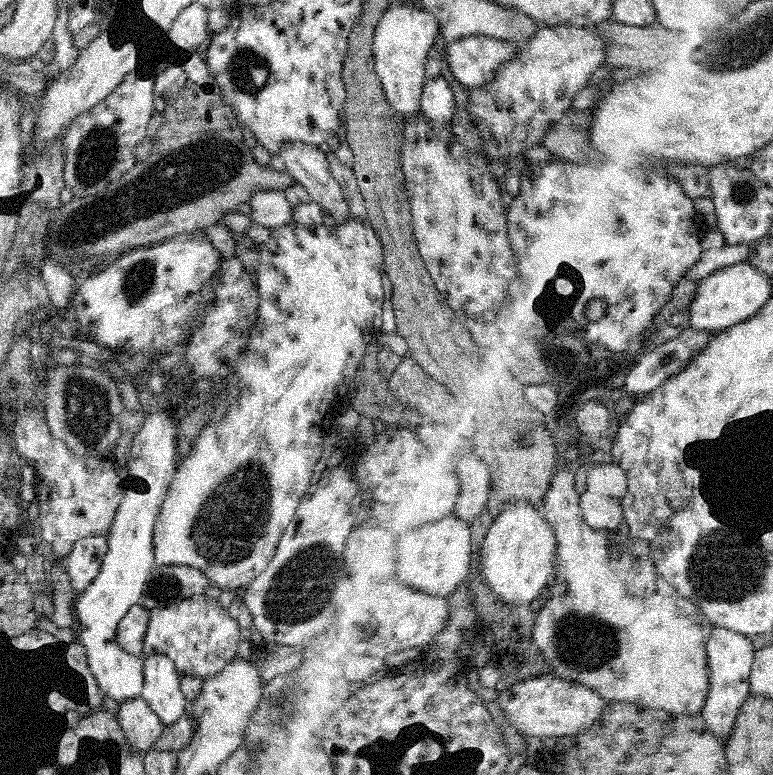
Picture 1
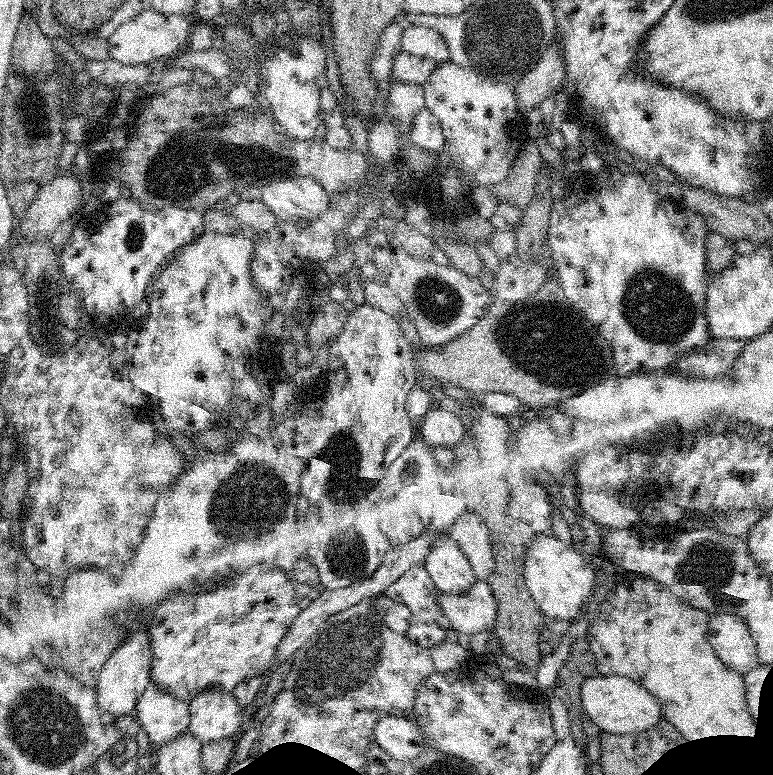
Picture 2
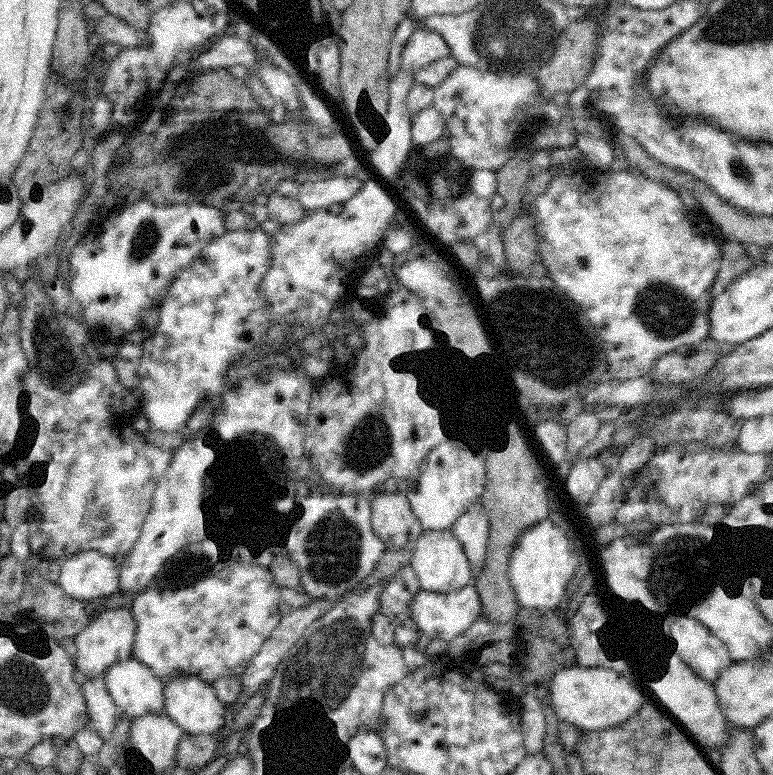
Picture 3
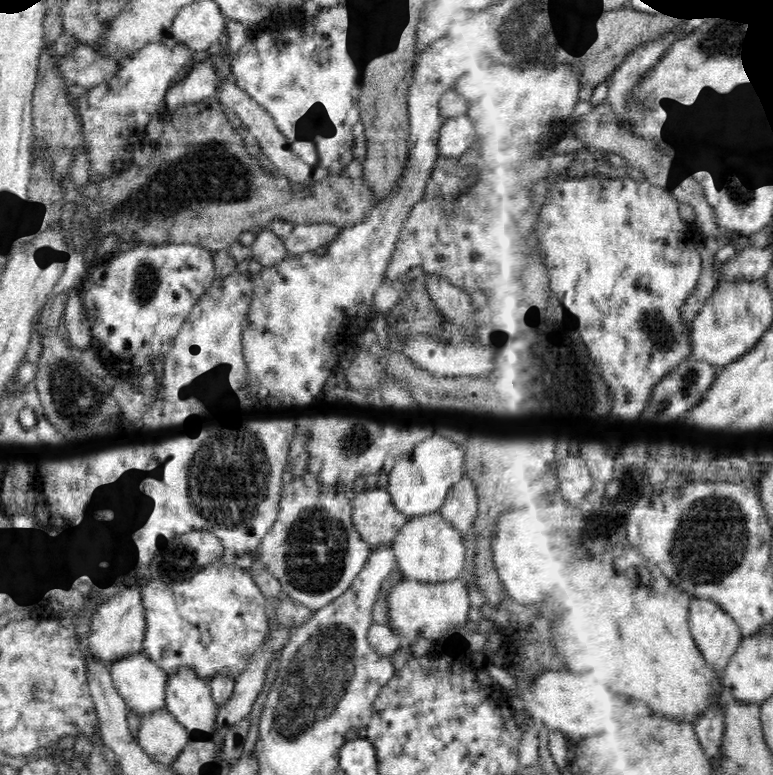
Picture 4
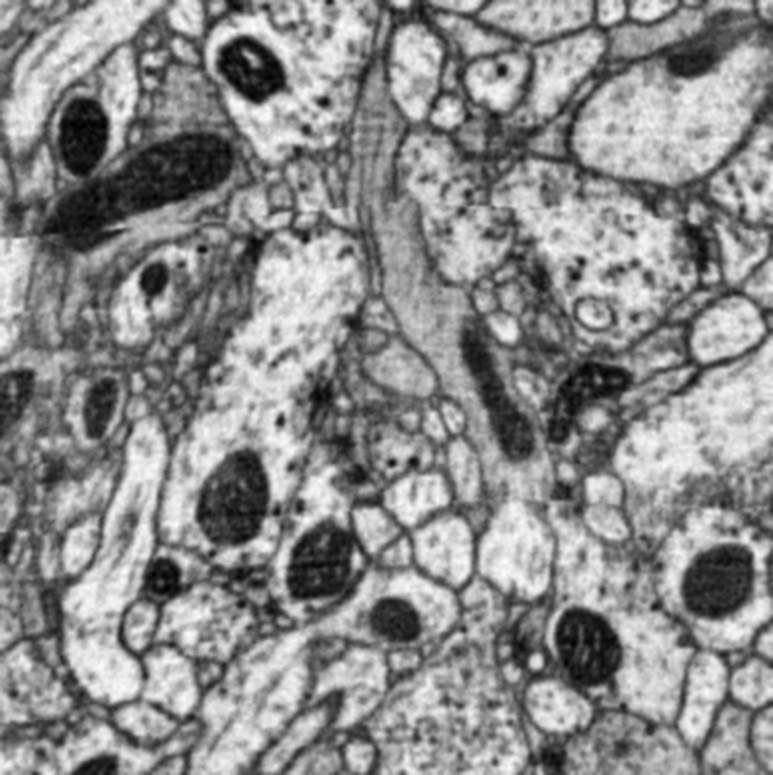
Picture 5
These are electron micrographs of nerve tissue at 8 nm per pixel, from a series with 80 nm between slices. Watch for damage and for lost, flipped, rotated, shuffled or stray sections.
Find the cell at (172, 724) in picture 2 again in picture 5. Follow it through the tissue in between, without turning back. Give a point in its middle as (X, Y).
(94, 604)

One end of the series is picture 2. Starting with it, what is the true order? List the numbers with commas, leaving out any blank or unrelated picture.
2, 3, 4, 1, 5

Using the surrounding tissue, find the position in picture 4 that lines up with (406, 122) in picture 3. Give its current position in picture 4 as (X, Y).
(431, 136)

